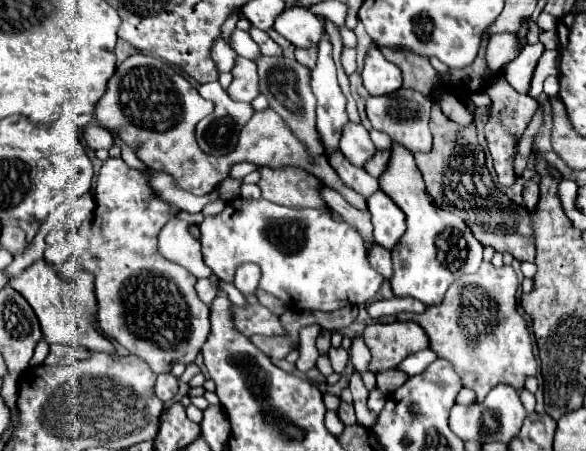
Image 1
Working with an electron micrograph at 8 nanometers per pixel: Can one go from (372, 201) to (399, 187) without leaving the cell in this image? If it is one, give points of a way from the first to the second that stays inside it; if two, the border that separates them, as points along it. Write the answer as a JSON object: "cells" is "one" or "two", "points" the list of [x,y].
{"cells":"two","points":[[380,189],[391,197],[391,200],[403,210],[406,216],[407,231],[401,236],[401,239],[395,244],[392,251]]}

